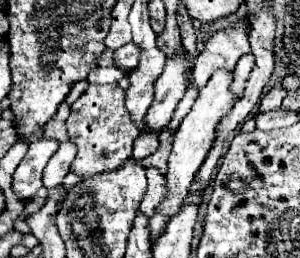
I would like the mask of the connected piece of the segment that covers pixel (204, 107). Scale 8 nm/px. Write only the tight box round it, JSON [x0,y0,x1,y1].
[149,68,239,232]

